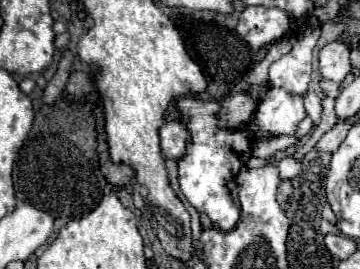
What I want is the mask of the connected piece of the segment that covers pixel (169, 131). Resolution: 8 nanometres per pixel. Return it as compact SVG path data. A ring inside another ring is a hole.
M166 121L160 127L160 147L164 159L178 159L184 153L184 141L188 133L180 121Z

